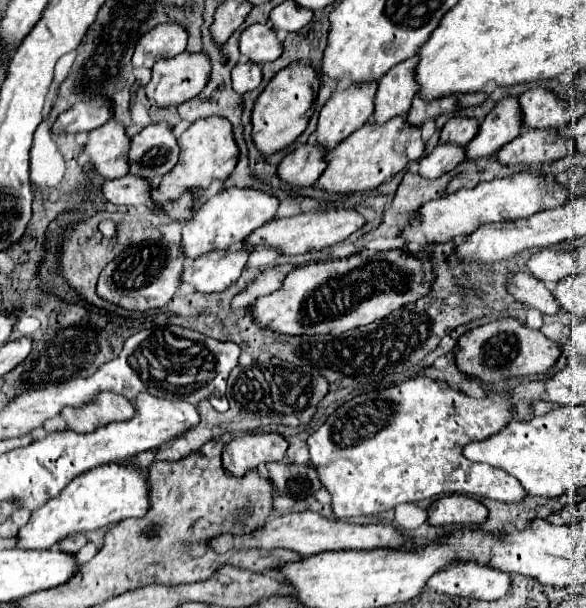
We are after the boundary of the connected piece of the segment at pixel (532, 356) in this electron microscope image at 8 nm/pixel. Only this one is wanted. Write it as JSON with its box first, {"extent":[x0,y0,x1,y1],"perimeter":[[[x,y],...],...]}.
{"extent":[456,317,560,383],"perimeter":[[[504,317],[482,327],[468,331],[458,341],[460,353],[456,355],[458,369],[478,377],[486,383],[508,379],[514,375],[540,375],[546,373],[560,357],[560,345],[548,339],[540,329],[530,329],[514,317]]]}

